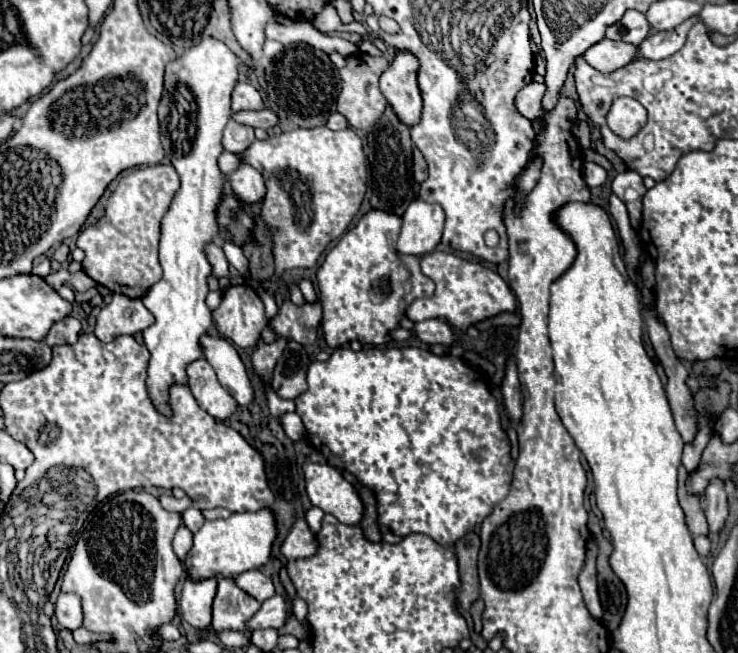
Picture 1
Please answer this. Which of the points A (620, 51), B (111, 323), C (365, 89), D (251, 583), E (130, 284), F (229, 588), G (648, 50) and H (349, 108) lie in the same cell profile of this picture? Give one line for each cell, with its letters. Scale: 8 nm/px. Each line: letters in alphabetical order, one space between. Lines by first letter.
A
B
C H
D
E
F
G

